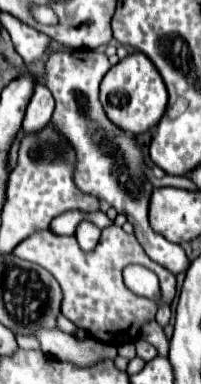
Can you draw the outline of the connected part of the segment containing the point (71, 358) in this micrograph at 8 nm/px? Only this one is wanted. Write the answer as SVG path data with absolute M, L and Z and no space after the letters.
M38 329L34 337L40 341L46 355L64 359L66 363L78 367L92 367L104 359L116 357L114 345L104 345L92 337L80 341L68 333L62 333L60 329Z

